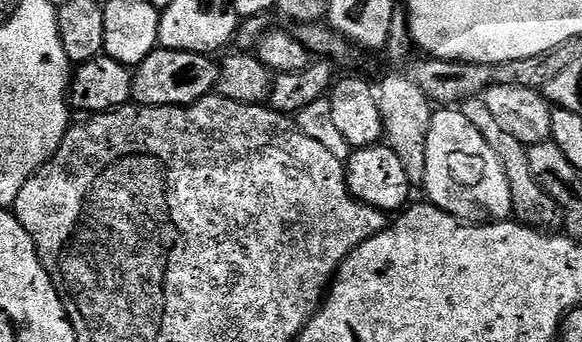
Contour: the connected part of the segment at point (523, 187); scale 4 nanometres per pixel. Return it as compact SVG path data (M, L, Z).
M482 97L467 99L465 103L459 104L458 110L466 117L466 121L470 121L470 125L474 125L474 129L478 129L478 133L482 133L482 141L486 141L490 149L494 149L506 173L506 181L510 181L510 201L515 222L533 227L535 231L559 232L564 225L564 214L562 209L558 209L558 201L546 194L542 185L538 185L534 172L530 170L529 148L522 145L522 141L517 141L511 133L503 131Z

